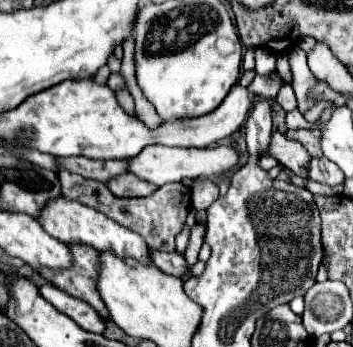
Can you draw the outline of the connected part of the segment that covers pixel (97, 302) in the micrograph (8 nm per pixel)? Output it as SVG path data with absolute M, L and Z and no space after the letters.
M72 245L74 263L70 269L42 269L40 275L68 295L90 303L102 319L110 319L102 297L98 297L98 251L88 245Z

